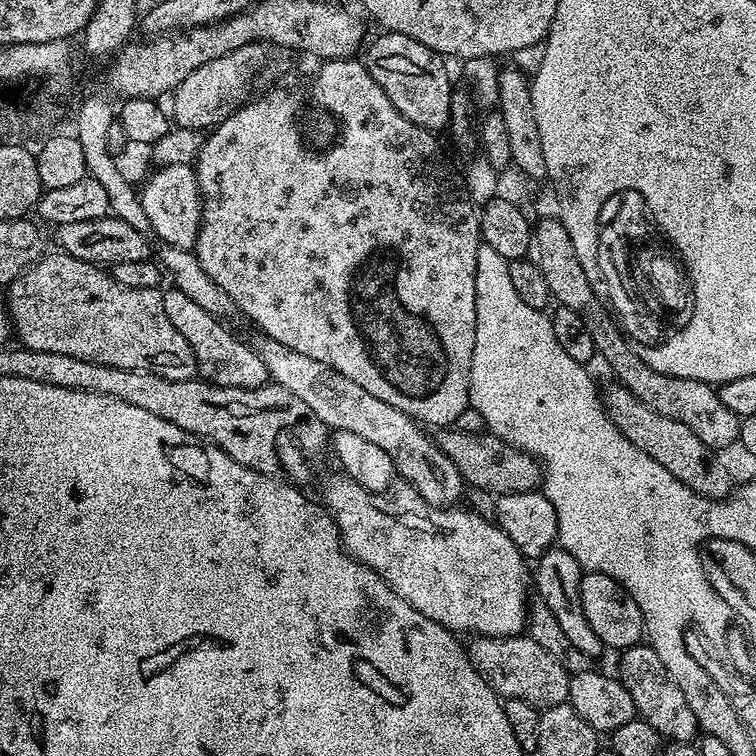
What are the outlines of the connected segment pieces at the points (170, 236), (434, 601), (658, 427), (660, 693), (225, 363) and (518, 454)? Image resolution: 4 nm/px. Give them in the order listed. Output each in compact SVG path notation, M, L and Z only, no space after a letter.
M193 165L157 167L152 177L143 181L144 190L139 193L142 209L149 219L149 226L157 241L189 250L195 249L200 233L200 187Z
M337 474L332 476L324 484L323 507L332 513L332 520L338 526L340 531L340 542L344 546L344 551L359 560L361 564L368 567L369 573L382 577L392 589L395 590L401 598L414 610L426 614L434 622L438 622L443 628L449 628L452 632L463 634L463 632L472 632L476 636L519 636L525 631L528 622L528 605L530 603L530 580L524 577L524 564L526 557L510 542L508 535L501 530L500 525L488 520L484 516L479 516L476 512L467 512L461 506L449 506L447 508L436 508L433 504L428 504L416 493L415 488L404 486L401 492L371 492L362 487L358 482L354 482L349 476Z
M619 382L603 385L602 407L614 422L614 426L626 437L638 450L642 450L658 466L666 466L678 482L682 482L690 490L694 490L700 496L706 496L709 500L723 500L729 495L728 472L716 461L717 453L708 448L698 438L698 434L692 433L682 422L674 422L669 416L658 414L658 410L650 410L646 402L634 398L630 390L626 390Z
M641 642L632 648L623 649L619 656L618 678L630 694L635 715L650 722L650 726L654 726L654 730L658 730L658 734L665 741L677 744L693 743L700 732L700 724L694 718L694 710L690 710L690 702L686 702L686 694L682 694L666 666L662 666L662 658L658 658L652 645Z
M172 286L164 292L166 315L170 318L178 334L190 342L190 350L194 350L196 371L210 384L223 388L257 388L269 383L270 377L266 370L266 362L252 349L251 343L239 340L230 329L224 325L223 319L211 316L198 302L186 298L182 290Z
M444 426L435 433L436 445L458 466L465 485L481 488L496 496L505 496L515 492L535 492L542 484L542 469L538 461L530 454L510 446L502 438L485 430L478 434L466 434L455 426Z

